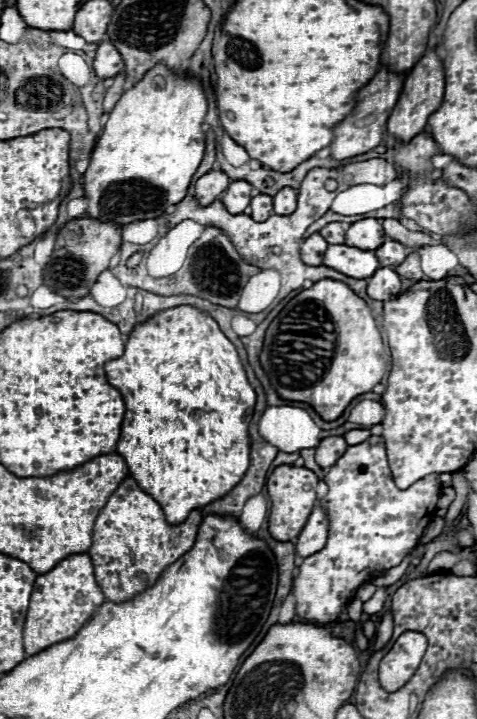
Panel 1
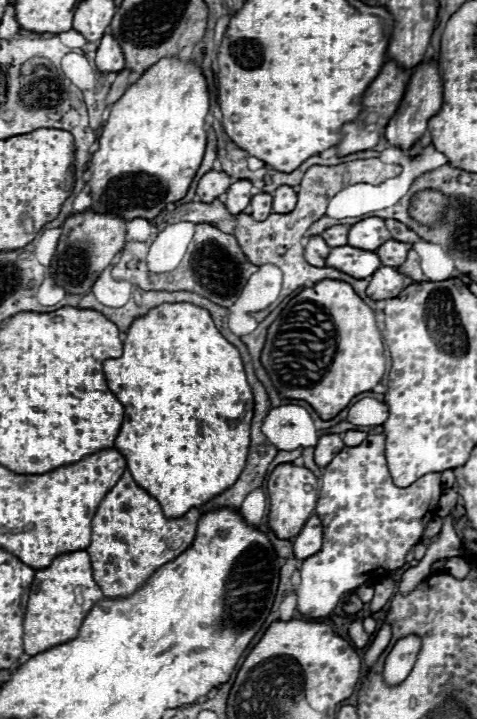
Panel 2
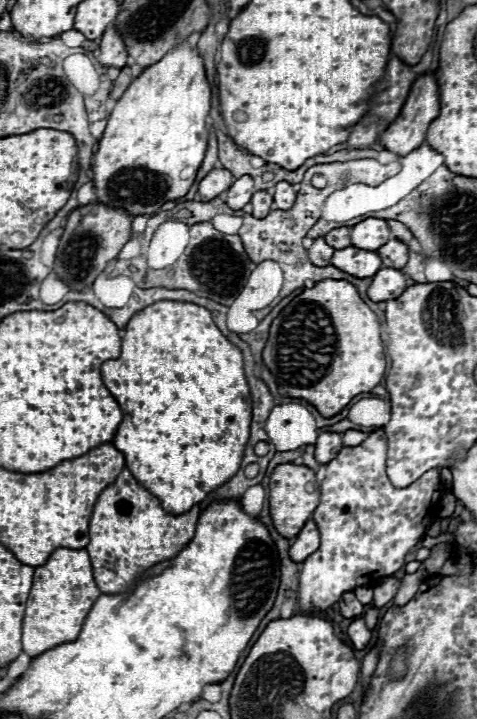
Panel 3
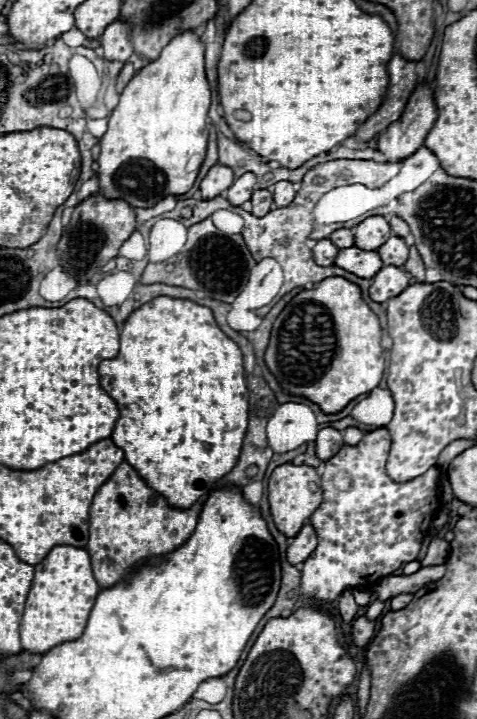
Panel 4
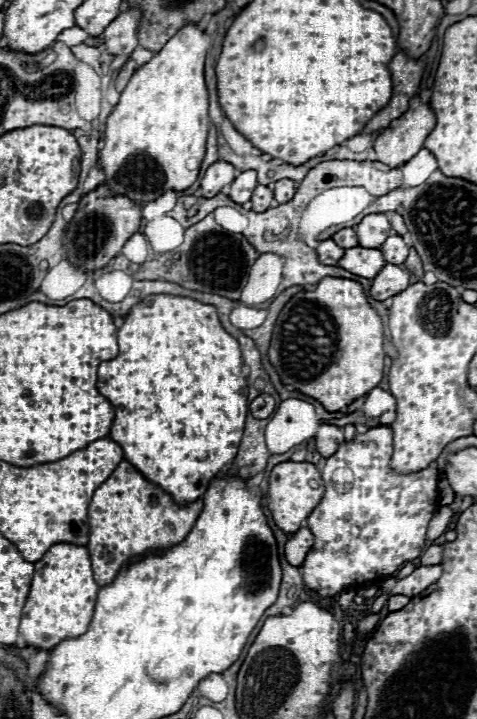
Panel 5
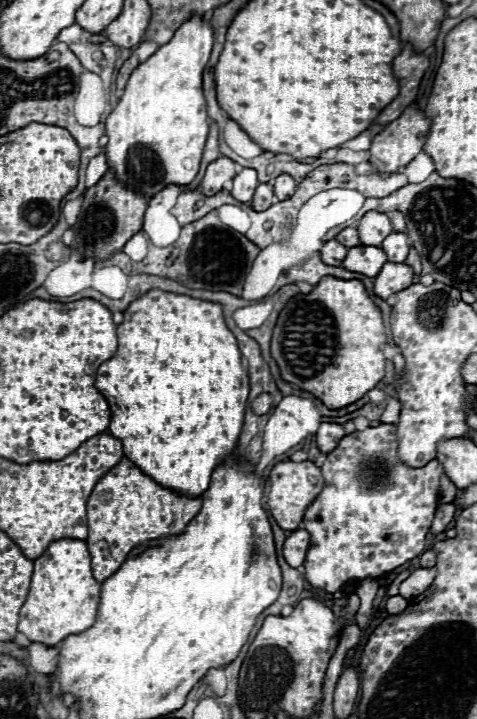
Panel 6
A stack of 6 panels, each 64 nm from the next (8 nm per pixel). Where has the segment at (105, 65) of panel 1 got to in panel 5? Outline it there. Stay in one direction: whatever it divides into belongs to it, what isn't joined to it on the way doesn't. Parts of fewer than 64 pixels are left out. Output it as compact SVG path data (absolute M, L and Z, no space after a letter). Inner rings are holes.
M124 10L108 28L104 30L104 46L112 56L130 56L136 44L136 24L140 22L140 12Z

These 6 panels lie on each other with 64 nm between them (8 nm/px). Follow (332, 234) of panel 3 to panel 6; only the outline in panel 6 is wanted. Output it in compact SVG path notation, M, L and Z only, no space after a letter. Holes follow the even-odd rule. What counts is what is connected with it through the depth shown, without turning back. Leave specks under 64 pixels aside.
M344 228L344 230L342 230L338 236L336 236L336 240L338 240L340 244L344 244L346 248L352 248L352 246L360 244L358 230L356 230L356 228Z

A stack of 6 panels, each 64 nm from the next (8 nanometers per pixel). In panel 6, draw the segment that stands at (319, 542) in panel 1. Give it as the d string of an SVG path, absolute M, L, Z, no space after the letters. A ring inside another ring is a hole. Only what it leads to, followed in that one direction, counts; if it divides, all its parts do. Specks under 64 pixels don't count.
M304 528L294 530L294 532L286 538L286 542L284 542L284 558L286 558L286 562L288 562L292 568L302 566L308 548L310 548L310 534L308 534Z

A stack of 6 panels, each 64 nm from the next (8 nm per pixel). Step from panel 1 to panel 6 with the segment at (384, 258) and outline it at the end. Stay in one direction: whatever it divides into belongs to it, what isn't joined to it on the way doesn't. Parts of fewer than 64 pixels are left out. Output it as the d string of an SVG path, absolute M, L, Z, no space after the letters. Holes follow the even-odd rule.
M392 232L384 242L382 242L382 248L388 256L390 262L404 262L406 256L408 256L408 250L410 250L410 244L408 244L408 238L404 232Z

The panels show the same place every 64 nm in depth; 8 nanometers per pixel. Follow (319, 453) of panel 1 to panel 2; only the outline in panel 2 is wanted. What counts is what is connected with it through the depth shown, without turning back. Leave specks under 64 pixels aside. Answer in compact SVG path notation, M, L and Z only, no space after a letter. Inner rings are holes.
M328 434L322 436L316 444L316 464L318 466L328 466L332 462L332 458L344 448L344 442L338 434Z

